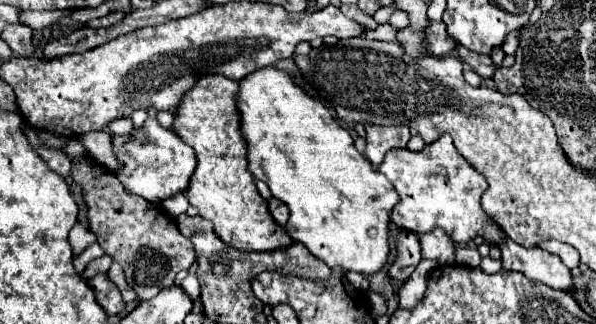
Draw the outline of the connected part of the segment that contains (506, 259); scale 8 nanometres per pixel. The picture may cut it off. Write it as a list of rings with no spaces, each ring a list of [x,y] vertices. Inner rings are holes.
[[[505,239],[501,245],[503,253],[503,269],[507,271],[519,271],[529,281],[545,283],[555,291],[573,293],[573,277],[569,269],[563,265],[559,255],[553,255],[543,249],[525,249],[517,245],[515,241]]]

